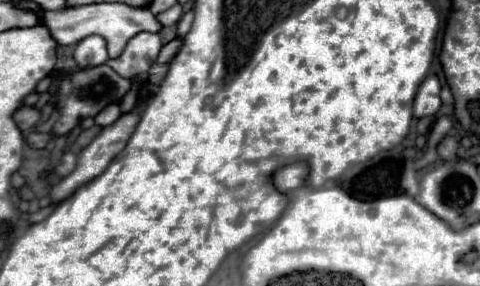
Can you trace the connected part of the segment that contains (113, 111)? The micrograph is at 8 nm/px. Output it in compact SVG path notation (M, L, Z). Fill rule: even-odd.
M111 104L111 108L105 108L103 112L99 112L99 116L95 116L95 124L101 126L101 128L107 128L107 126L111 126L113 122L117 122L119 116L121 116L119 106L117 106L117 104Z

